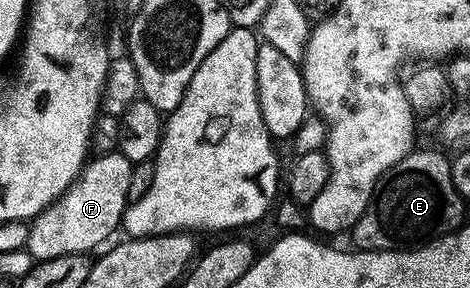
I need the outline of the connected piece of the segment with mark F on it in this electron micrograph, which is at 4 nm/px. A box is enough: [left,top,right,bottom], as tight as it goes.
[25,152,131,262]

